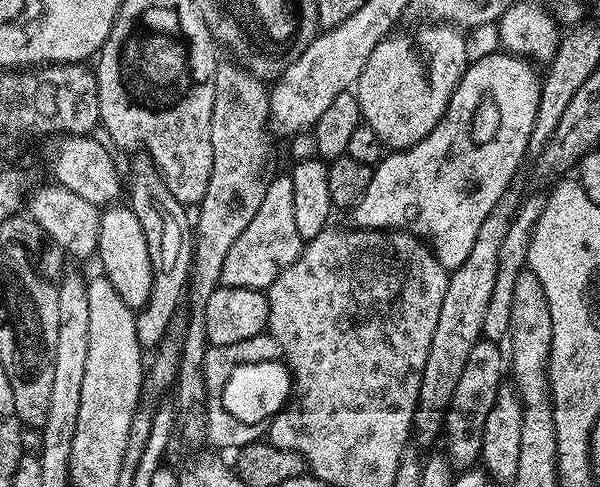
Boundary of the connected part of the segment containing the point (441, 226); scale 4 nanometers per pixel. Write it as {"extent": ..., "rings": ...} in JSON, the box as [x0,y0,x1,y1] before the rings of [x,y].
{"extent":[352,52,541,272],"rings":[[[498,52],[466,66],[465,75],[459,80],[459,84],[451,96],[445,115],[441,117],[439,124],[435,124],[432,132],[423,140],[419,140],[419,144],[415,144],[407,150],[395,150],[386,153],[381,161],[373,167],[371,184],[367,184],[367,192],[363,192],[363,196],[358,200],[356,206],[352,207],[352,225],[363,230],[406,230],[407,233],[414,234],[416,238],[427,240],[429,249],[433,251],[433,254],[439,260],[439,264],[443,264],[446,272],[457,270],[467,260],[472,245],[475,244],[476,233],[483,225],[483,220],[486,220],[488,213],[498,203],[500,196],[507,191],[508,186],[518,177],[517,169],[520,168],[521,161],[527,158],[529,154],[531,128],[535,124],[535,112],[541,95],[539,74],[536,74],[533,70],[536,70],[534,63],[524,58],[518,58],[517,55],[508,52]]]}

